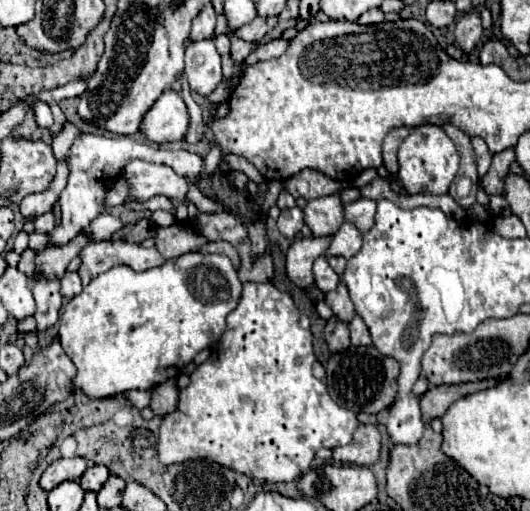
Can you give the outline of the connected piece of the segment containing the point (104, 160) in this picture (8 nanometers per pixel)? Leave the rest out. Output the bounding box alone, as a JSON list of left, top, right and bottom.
[51,132,203,246]

